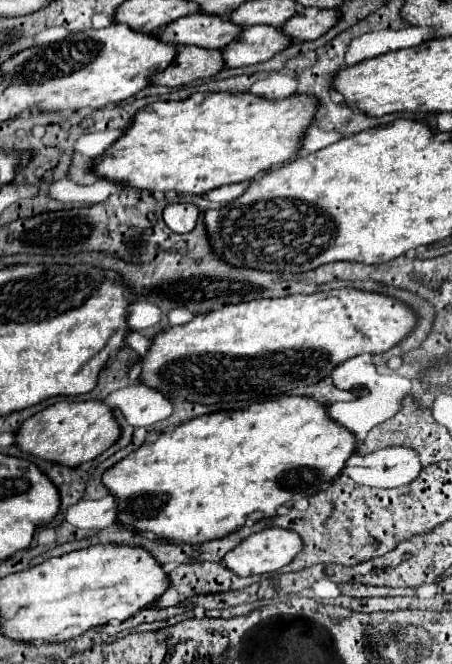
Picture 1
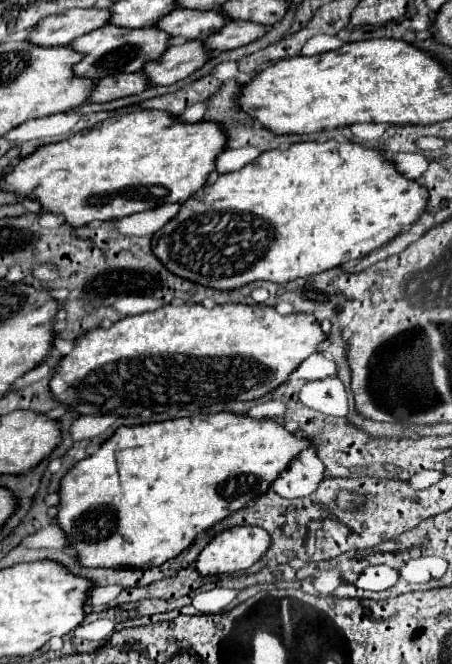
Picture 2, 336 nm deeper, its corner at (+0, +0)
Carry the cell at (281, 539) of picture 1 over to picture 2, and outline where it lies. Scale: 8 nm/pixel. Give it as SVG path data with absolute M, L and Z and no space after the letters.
M238 525L238 527L224 529L218 535L214 535L210 539L210 543L200 551L200 555L196 559L196 571L204 577L206 575L224 575L224 573L232 575L234 571L244 571L266 553L268 545L270 545L270 537L260 527Z

